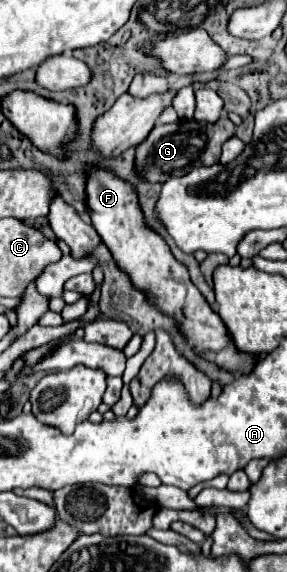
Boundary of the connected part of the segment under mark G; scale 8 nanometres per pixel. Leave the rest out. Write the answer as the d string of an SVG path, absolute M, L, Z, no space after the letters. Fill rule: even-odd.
M222 116L216 124L204 124L198 120L180 120L176 124L158 124L150 136L136 146L136 168L150 182L166 182L172 176L184 176L192 172L192 168L218 164L220 148L226 140L236 134L236 126L230 118Z

